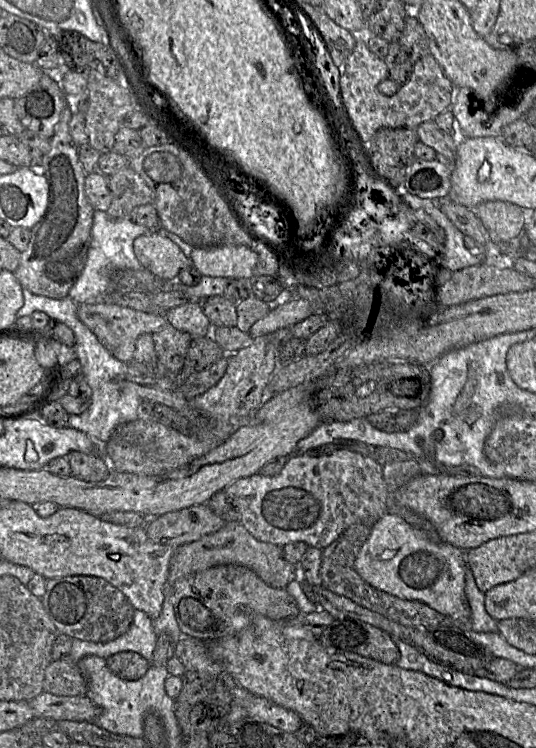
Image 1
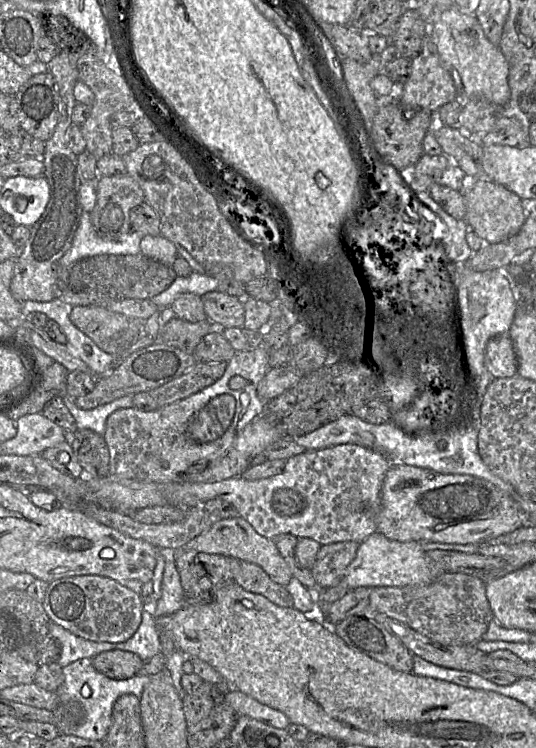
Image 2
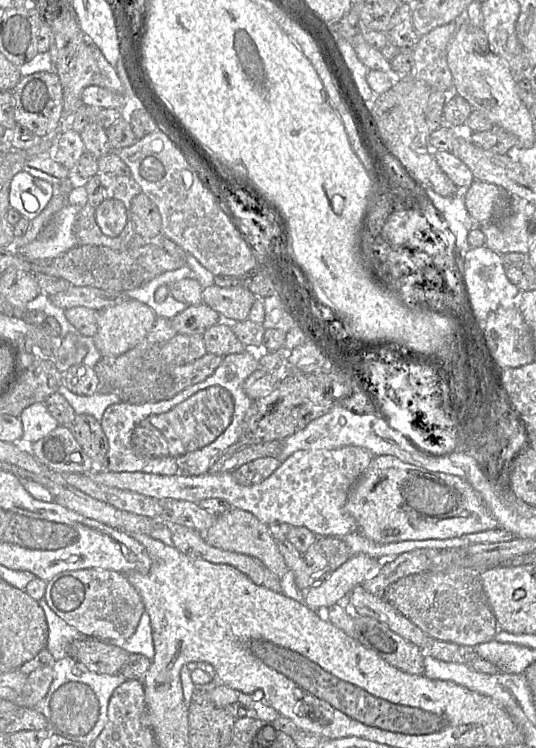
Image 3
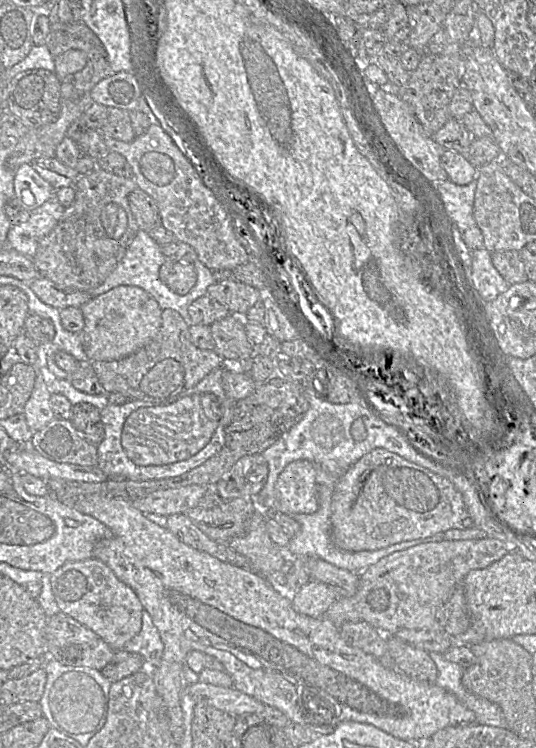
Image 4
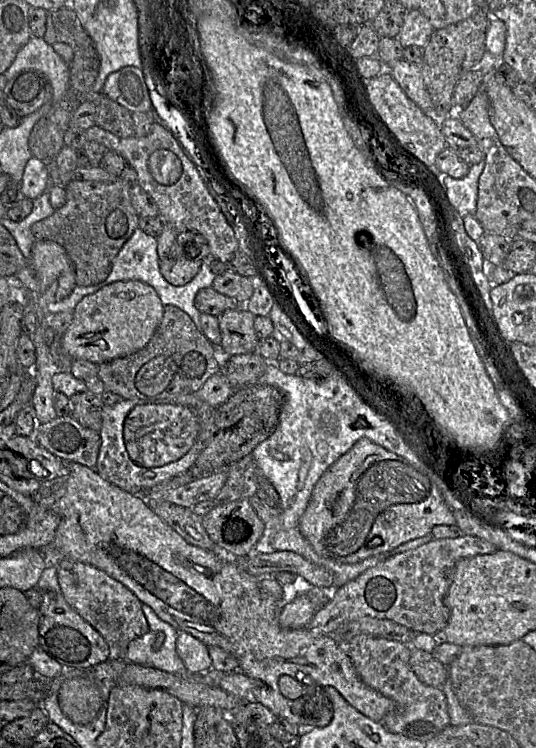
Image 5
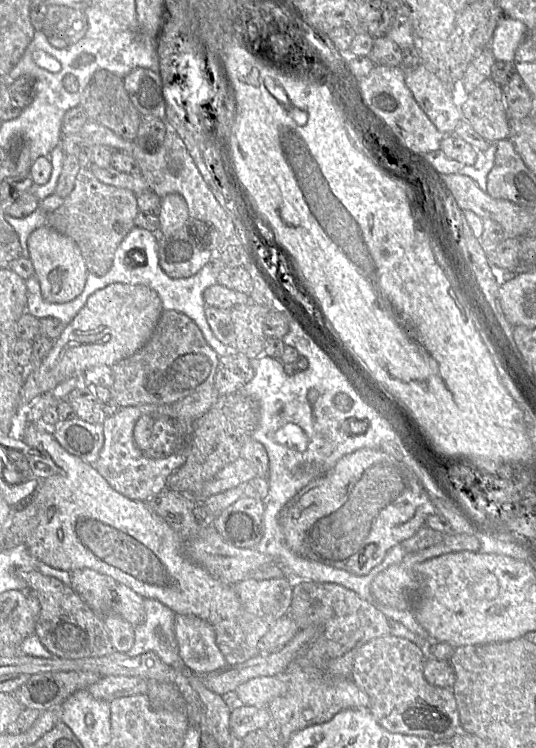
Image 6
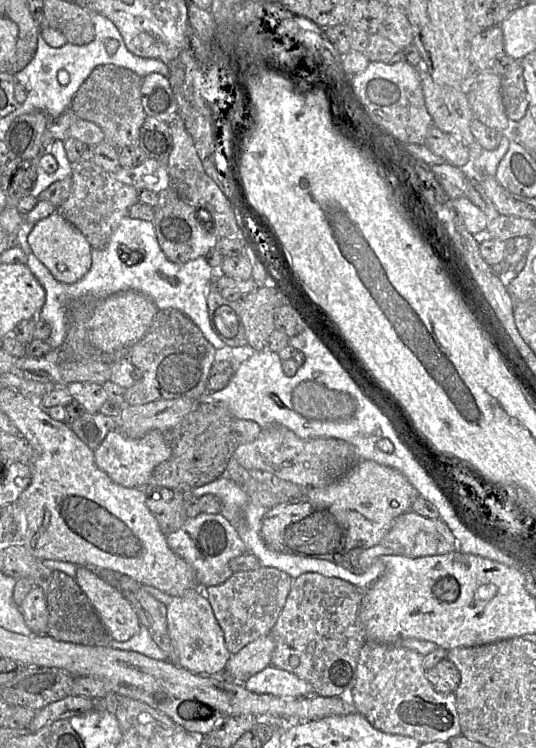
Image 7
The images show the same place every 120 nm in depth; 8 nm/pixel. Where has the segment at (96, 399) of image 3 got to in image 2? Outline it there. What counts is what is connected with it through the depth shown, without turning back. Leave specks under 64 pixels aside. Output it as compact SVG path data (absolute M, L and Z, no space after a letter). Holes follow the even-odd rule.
M67 394L63 396L63 401L74 417L77 429L89 429L102 436L105 432L106 420L111 413L118 409L134 407L133 395L120 397L90 410L83 410L77 407L74 398Z

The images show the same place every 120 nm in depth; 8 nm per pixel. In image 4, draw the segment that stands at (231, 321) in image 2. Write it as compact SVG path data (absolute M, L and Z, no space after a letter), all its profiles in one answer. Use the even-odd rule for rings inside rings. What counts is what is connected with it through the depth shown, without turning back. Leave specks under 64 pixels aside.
M234 278L210 285L207 294L227 307L232 315L244 317L261 298L261 291Z

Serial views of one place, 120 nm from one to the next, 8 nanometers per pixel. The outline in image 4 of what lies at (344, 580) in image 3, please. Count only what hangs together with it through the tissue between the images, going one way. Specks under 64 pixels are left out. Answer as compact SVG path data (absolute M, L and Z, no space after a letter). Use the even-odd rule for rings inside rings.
M309 581L296 591L292 607L300 614L320 618L339 597L339 591L333 586Z

